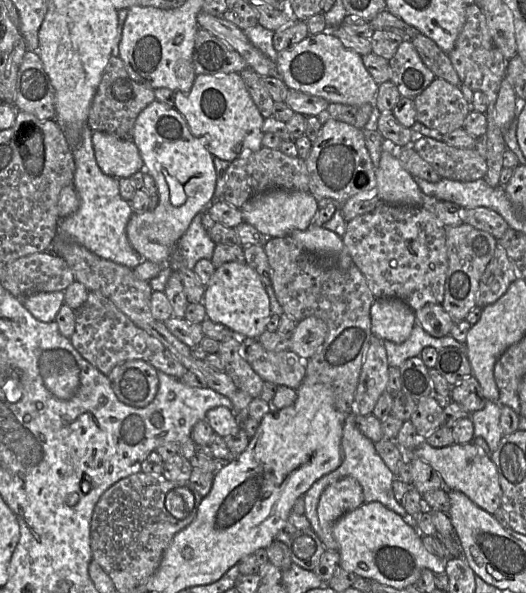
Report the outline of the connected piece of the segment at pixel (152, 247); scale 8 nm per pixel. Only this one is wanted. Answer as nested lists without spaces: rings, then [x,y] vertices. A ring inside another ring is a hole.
[[[158,100],[149,104],[137,117],[132,141],[138,147],[149,173],[158,187],[158,204],[154,209],[133,213],[126,228],[128,241],[145,260],[168,265],[177,241],[185,233],[194,216],[213,198],[216,188],[214,156],[195,137],[183,115]]]

